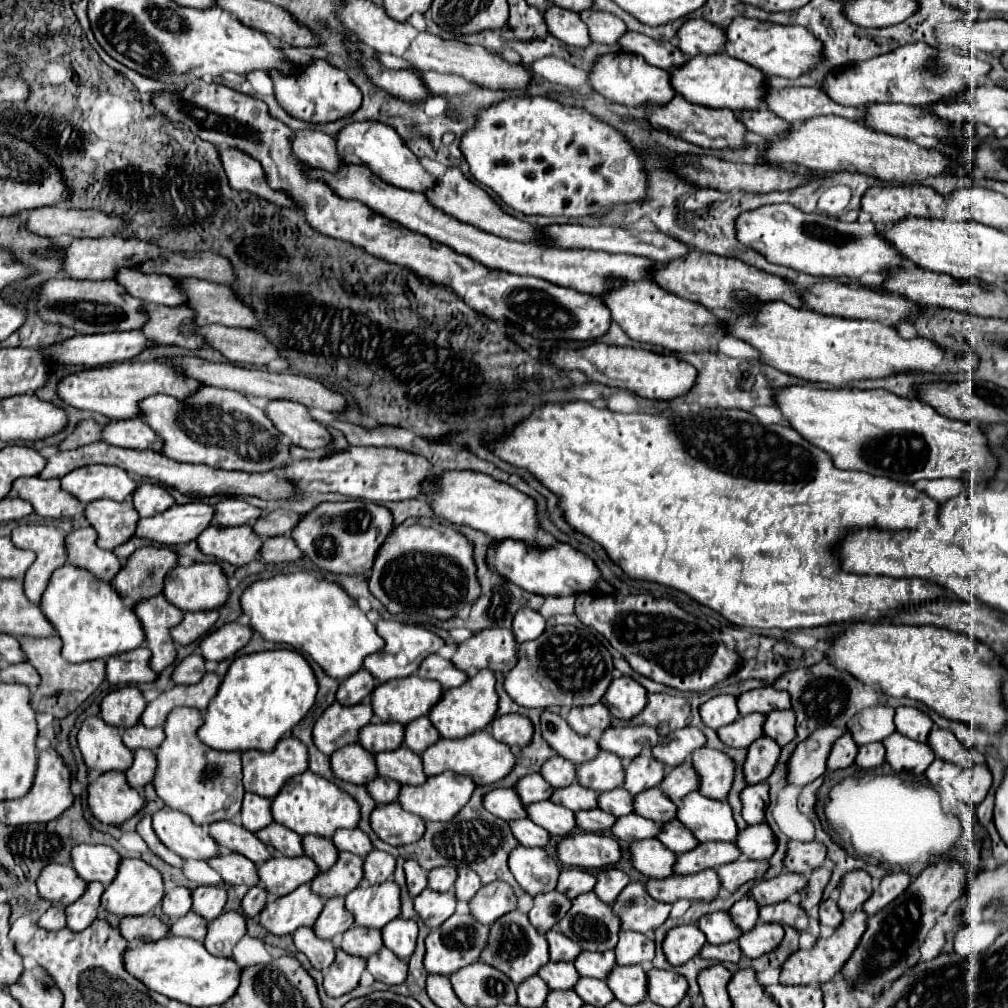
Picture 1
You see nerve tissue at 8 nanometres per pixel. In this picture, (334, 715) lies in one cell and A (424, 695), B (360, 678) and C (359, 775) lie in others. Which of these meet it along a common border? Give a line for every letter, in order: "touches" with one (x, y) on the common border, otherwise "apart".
A: touches (372, 711)
B: touches (346, 704)
C: touches (343, 746)

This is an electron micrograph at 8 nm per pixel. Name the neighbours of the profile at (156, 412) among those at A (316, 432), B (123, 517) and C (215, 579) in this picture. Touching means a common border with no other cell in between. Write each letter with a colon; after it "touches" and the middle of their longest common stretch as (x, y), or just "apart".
A: touches (275, 426)
B: apart
C: apart

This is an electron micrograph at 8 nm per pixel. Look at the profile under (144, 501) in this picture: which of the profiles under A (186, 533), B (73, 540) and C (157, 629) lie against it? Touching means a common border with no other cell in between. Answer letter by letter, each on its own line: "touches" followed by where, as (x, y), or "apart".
A: touches (157, 513)
B: apart
C: apart

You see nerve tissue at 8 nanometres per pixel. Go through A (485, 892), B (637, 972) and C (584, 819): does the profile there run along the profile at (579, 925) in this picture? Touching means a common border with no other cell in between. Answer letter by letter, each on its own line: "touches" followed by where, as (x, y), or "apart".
A: apart
B: apart
C: apart

